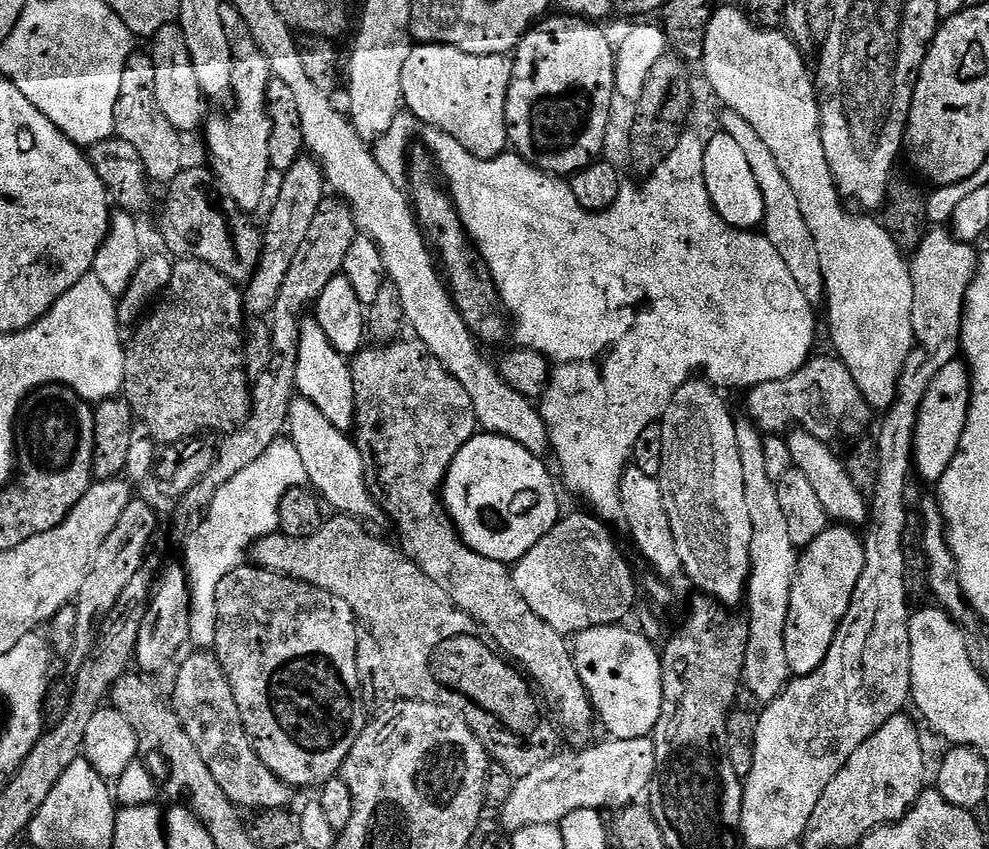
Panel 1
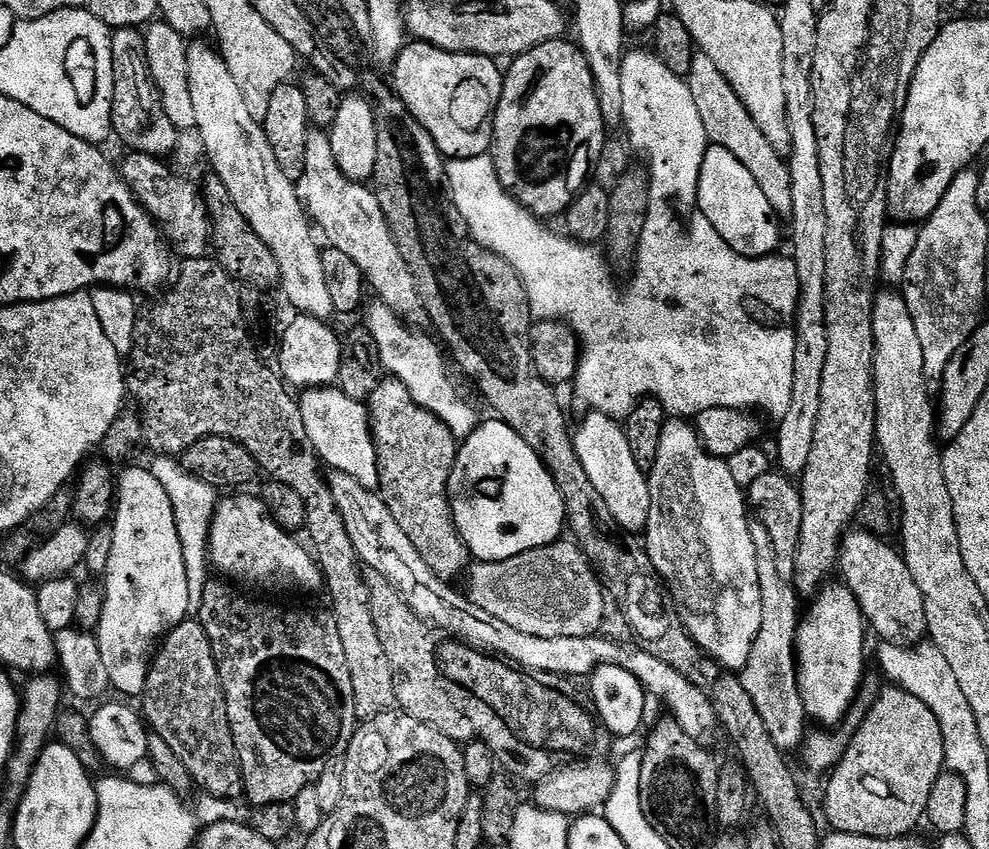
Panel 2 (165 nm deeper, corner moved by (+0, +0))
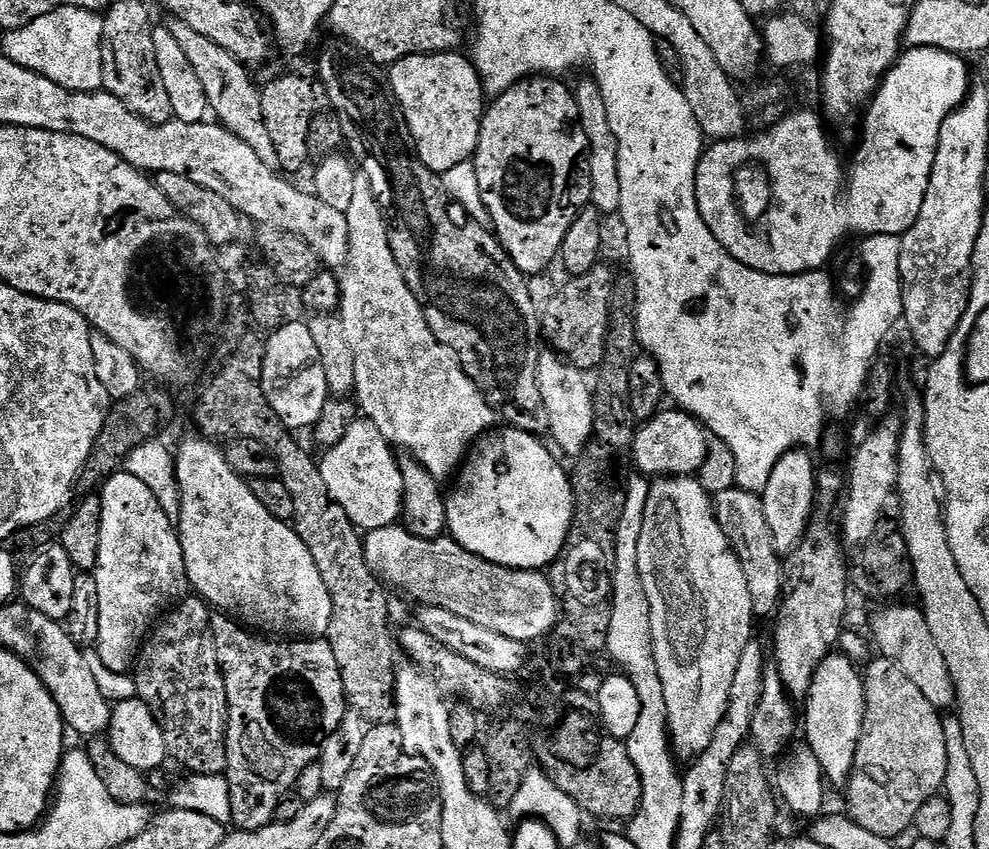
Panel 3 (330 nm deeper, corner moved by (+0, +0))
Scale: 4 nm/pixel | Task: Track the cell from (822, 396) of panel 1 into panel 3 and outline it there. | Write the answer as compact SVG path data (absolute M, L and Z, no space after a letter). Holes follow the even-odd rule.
M661 410L650 420L645 420L639 425L636 439L631 448L631 459L636 459L636 464L641 473L649 478L667 478L670 476L690 476L695 477L700 471L700 467L706 462L709 450L710 436L703 424L683 410L672 410L667 412Z

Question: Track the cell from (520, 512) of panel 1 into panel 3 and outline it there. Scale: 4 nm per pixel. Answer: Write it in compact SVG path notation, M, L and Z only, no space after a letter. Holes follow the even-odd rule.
M507 426L501 427L501 429L501 432L492 430L481 436L471 451L469 451L462 467L459 469L458 475L455 477L455 480L457 480L456 485L452 488L452 493L449 491L446 496L446 503L448 505L448 522L446 528L450 533L451 539L456 540L466 550L470 550L490 562L501 564L507 568L544 570L547 569L547 564L555 565L557 561L559 561L564 550L564 544L568 541L568 532L572 529L572 516L575 514L575 498L572 497L569 473L566 471L566 468L564 472L563 466L552 457L553 449L551 447L548 449L547 446L540 441L543 439L541 439L539 435L523 432L517 428Z

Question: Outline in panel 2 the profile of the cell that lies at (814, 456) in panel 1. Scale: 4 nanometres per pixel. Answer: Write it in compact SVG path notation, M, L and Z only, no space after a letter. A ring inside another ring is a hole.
M852 530L840 541L840 563L838 572L843 583L854 594L862 610L867 627L872 628L886 644L915 646L928 636L926 602L910 566L906 566L903 555L888 545L887 539L865 532Z

